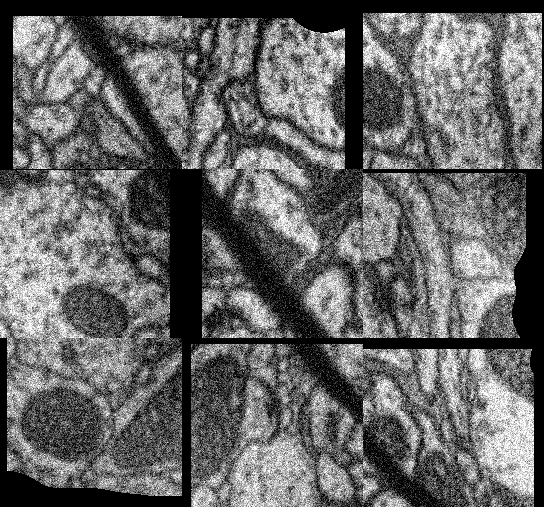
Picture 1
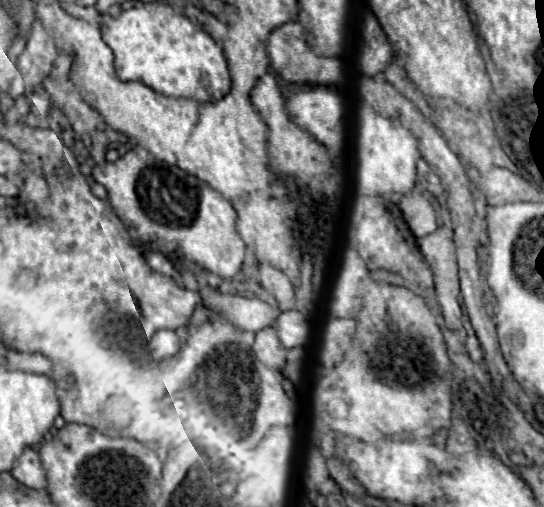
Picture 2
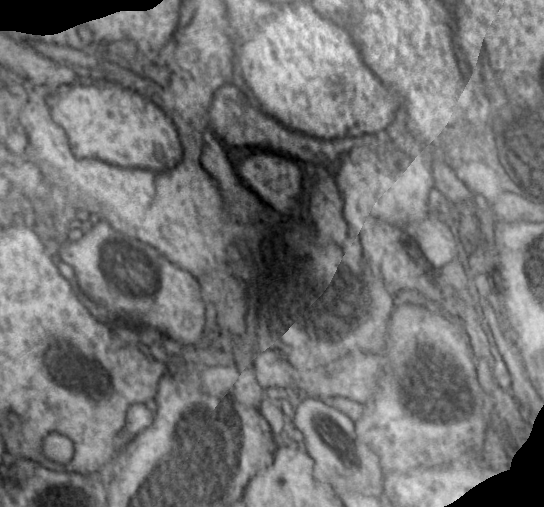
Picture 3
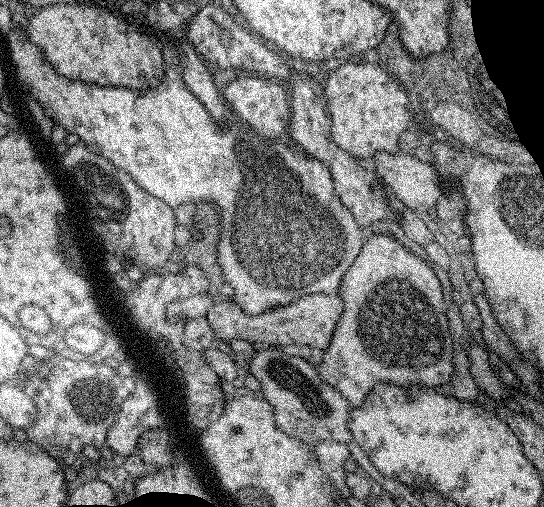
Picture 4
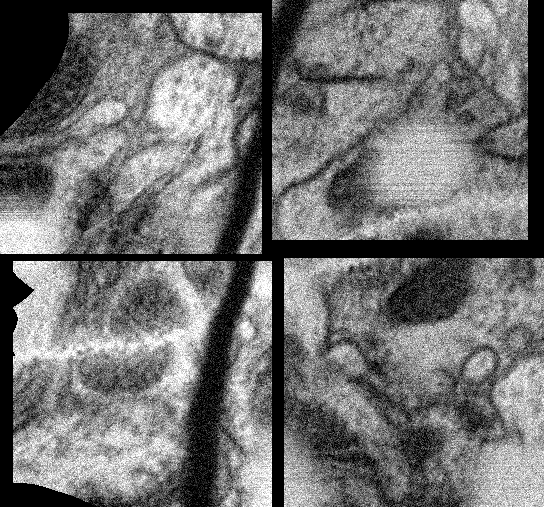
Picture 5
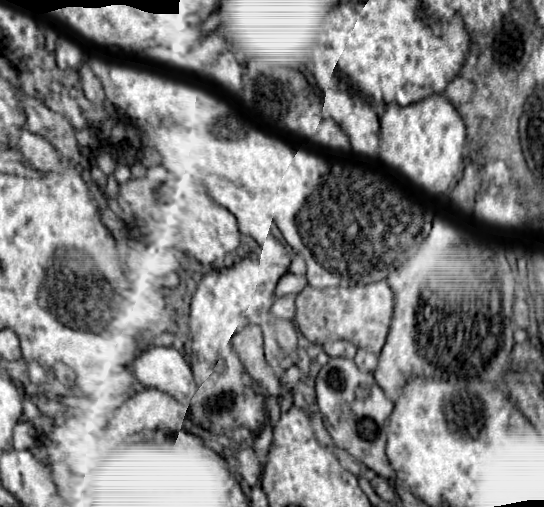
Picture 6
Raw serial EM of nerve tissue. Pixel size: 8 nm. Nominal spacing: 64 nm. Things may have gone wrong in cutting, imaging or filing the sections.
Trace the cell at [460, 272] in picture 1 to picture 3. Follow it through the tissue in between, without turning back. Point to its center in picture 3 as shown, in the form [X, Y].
[509, 209]

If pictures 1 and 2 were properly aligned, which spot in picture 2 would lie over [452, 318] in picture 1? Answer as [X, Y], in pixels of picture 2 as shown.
[482, 244]

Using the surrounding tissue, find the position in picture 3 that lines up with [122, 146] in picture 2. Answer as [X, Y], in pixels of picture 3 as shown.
[83, 225]

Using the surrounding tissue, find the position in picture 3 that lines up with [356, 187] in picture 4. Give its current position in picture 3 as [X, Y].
[383, 245]

